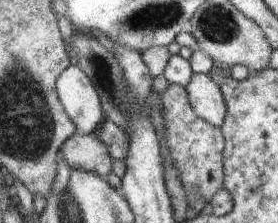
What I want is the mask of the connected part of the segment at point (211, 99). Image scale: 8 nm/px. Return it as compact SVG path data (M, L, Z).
M193 73L185 90L197 116L220 128L227 111L219 85L208 74Z

